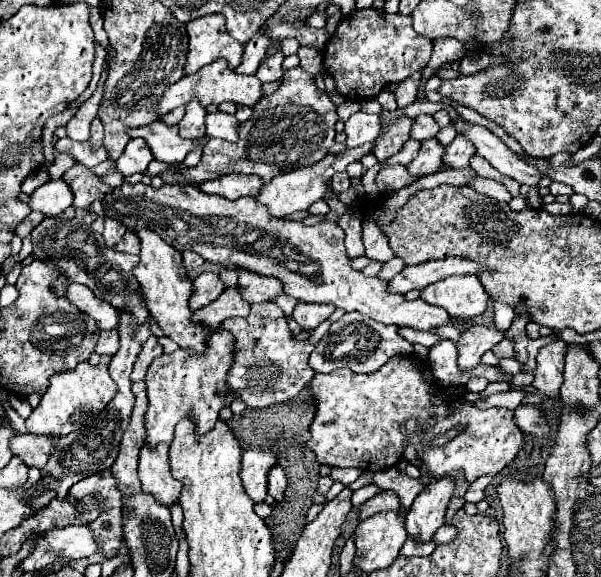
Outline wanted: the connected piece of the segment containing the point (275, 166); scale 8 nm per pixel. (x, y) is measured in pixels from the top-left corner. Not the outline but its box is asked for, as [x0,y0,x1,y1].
[176,66,336,182]

